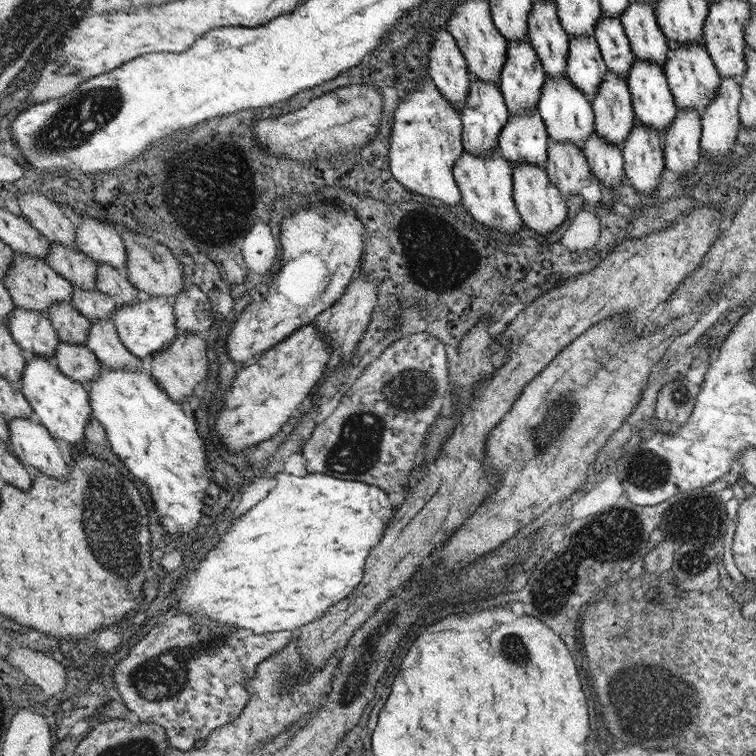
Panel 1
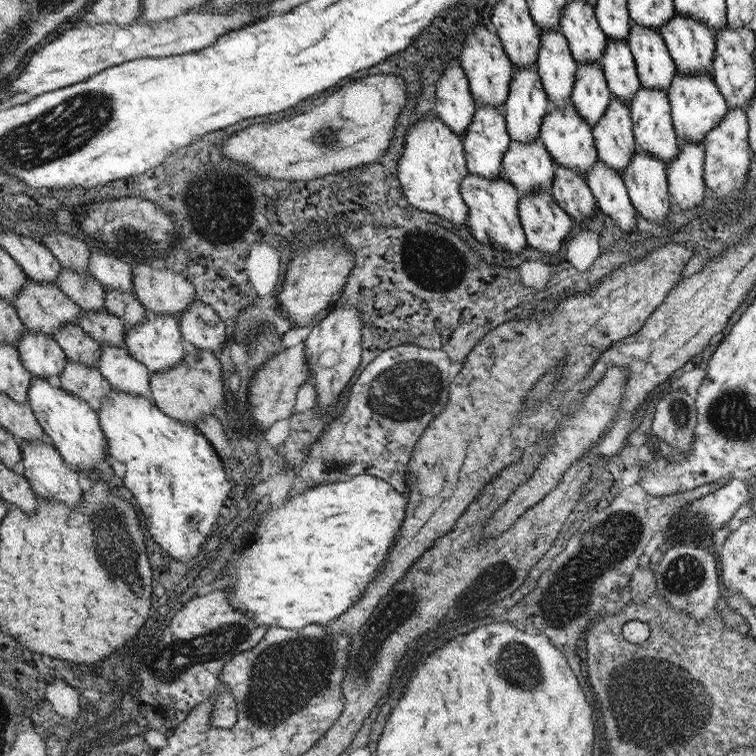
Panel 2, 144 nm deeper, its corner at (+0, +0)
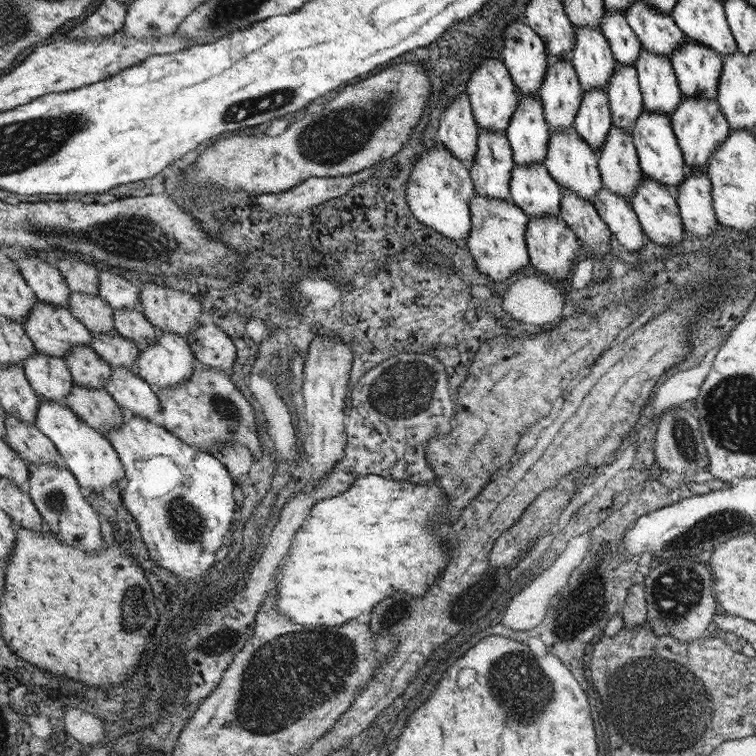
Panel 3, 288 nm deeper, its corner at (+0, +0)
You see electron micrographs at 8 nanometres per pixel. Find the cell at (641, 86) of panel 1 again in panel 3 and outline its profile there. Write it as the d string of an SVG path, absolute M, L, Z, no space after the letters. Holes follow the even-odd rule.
M643 108L643 114L639 114L639 122L635 122L635 130L631 130L631 136L635 140L635 150L639 156L639 166L643 176L661 182L663 186L667 186L667 190L675 192L675 188L685 182L687 168L683 162L683 150L677 144L675 132L671 128L671 118L659 112L647 112Z

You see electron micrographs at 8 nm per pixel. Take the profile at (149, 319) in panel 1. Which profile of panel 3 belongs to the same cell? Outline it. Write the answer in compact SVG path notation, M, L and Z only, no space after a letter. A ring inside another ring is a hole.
M157 332L157 342L139 348L135 372L155 390L187 382L197 362L187 340L175 332Z

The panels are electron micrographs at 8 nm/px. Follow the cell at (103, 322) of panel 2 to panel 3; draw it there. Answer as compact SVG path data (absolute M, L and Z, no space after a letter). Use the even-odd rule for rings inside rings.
M91 332L91 348L111 366L127 366L129 370L135 372L135 362L139 358L139 348L123 338L121 334L101 334L101 332Z

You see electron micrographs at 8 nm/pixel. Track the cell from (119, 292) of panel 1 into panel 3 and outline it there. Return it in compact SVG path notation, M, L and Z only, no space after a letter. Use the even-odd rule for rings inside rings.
M127 308L113 310L113 322L115 322L115 334L121 334L123 338L131 340L137 348L145 348L157 342L155 326L139 310L127 310Z

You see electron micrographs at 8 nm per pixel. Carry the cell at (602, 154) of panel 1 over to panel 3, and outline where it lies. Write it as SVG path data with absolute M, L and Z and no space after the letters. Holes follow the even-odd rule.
M603 186L603 190L599 190L599 196L593 200L593 208L611 228L613 240L621 244L627 252L637 252L643 246L645 232L627 200L621 200L619 194L613 194Z

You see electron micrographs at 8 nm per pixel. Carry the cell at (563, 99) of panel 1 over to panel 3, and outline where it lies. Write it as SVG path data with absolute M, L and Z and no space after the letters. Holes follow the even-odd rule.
M573 128L565 132L551 132L549 144L547 144L547 158L543 160L549 176L561 186L573 190L581 200L587 200L593 204L593 200L599 196L599 190L603 190L601 172L599 172L599 156L591 150L591 146L575 132Z

